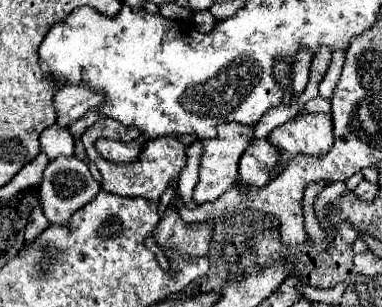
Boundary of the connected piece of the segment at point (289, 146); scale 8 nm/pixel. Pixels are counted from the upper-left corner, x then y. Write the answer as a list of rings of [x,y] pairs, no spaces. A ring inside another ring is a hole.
[[[306,114],[304,118],[292,118],[268,136],[270,144],[280,150],[280,162],[274,174],[280,174],[286,164],[298,156],[322,156],[332,146],[332,116],[330,114]]]

